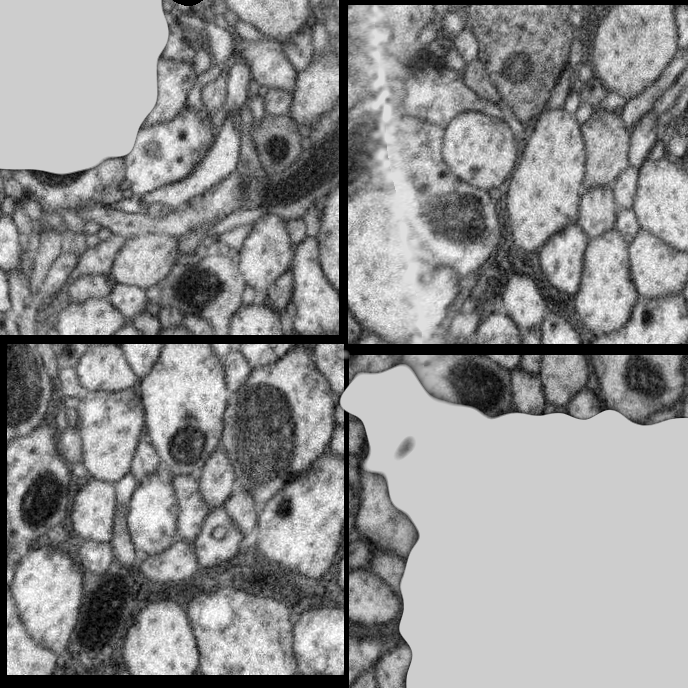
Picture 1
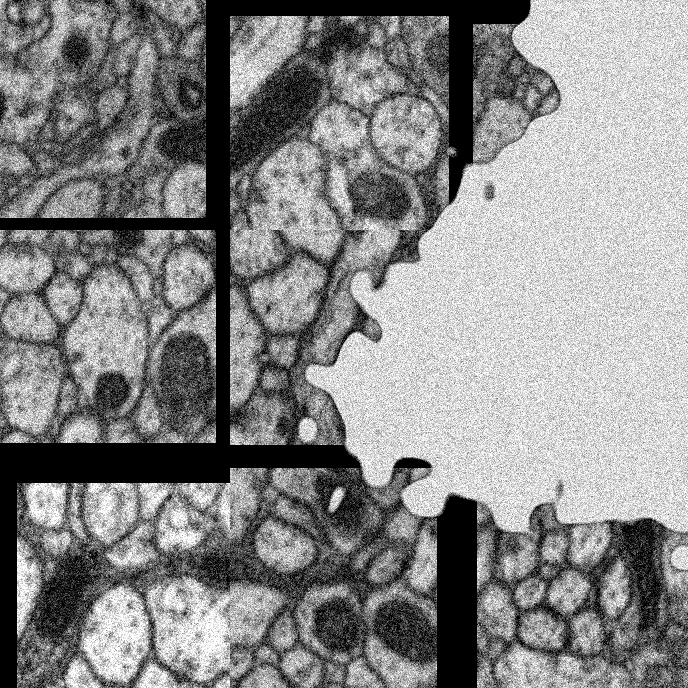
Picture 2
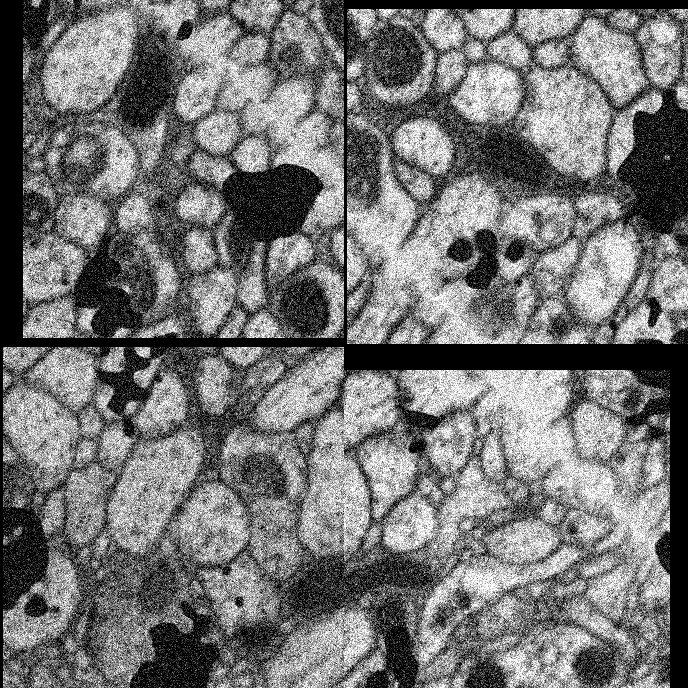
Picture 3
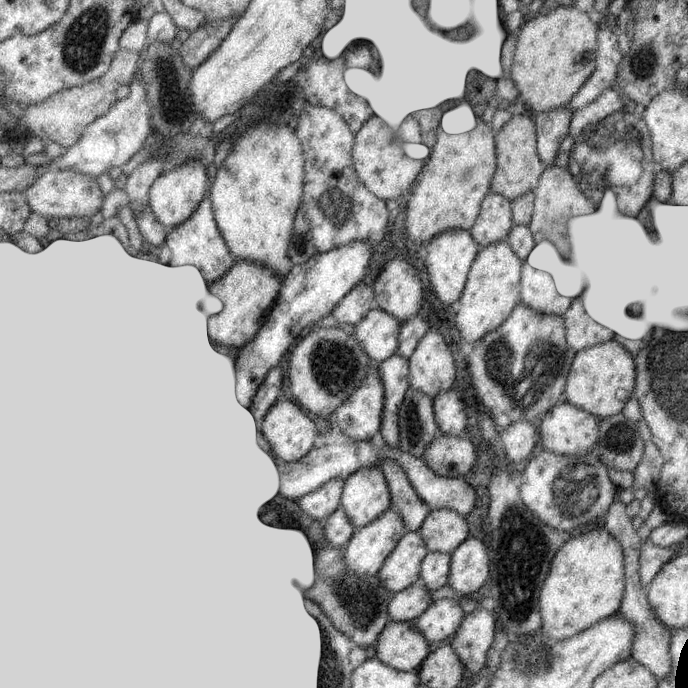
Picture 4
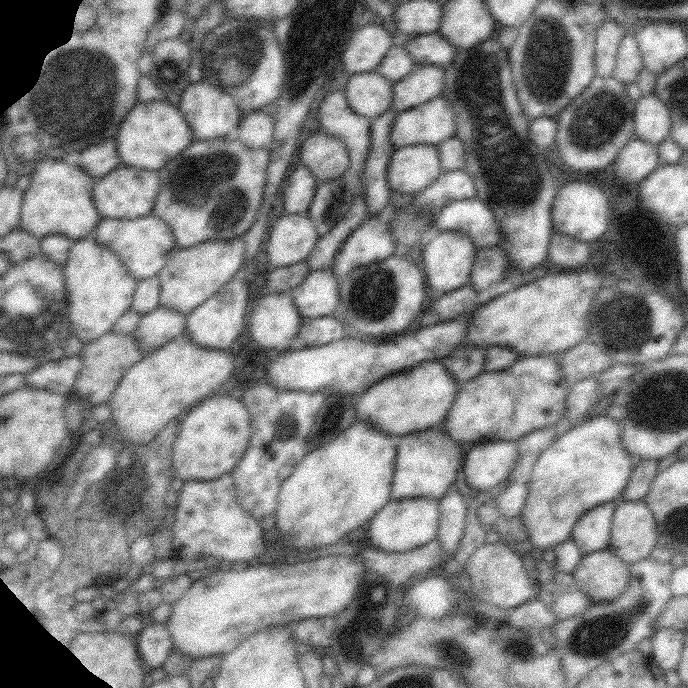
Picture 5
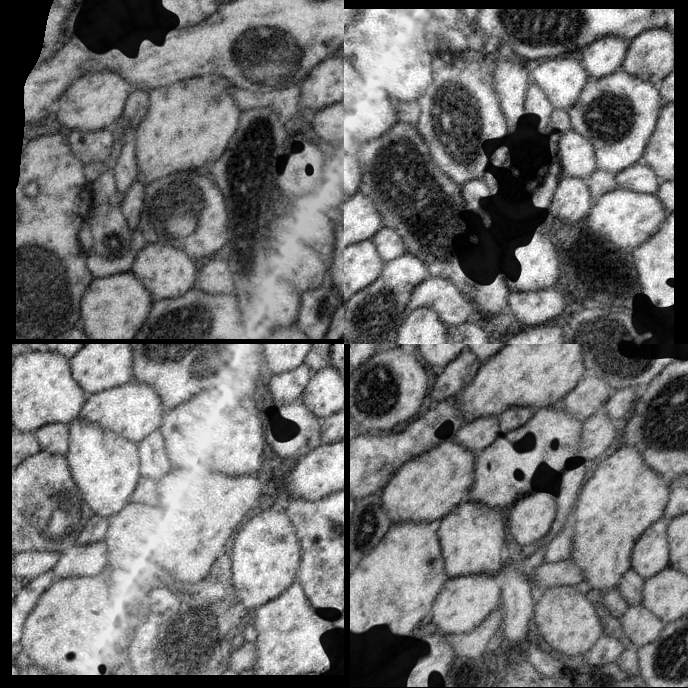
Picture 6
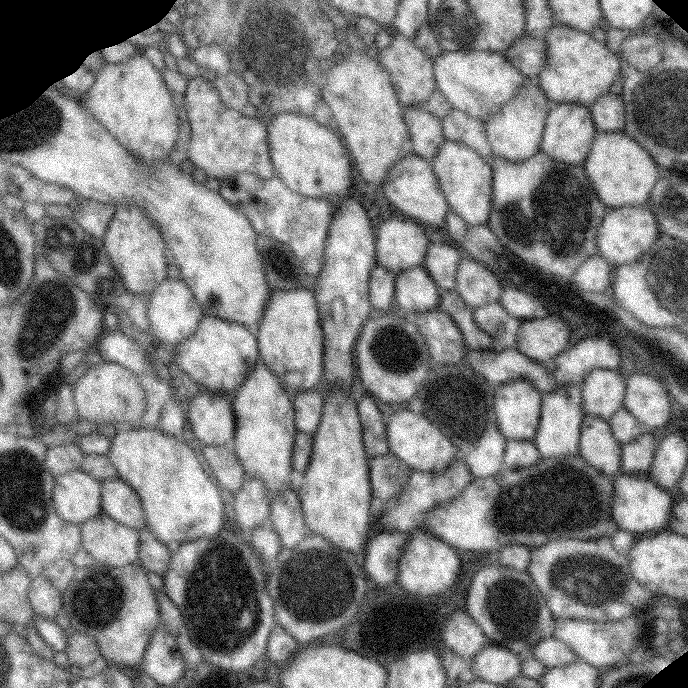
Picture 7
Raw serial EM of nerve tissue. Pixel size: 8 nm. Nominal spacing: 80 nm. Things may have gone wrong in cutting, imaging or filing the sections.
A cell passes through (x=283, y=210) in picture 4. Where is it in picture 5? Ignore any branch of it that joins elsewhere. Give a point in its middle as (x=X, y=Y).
(x=340, y=487)

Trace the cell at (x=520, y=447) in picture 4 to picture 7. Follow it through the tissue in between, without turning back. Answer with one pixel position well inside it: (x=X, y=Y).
(x=593, y=275)

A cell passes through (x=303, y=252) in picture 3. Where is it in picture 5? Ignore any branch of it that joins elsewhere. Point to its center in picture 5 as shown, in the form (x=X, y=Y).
(x=372, y=241)

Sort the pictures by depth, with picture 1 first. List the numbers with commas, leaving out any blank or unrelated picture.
1, 2, 3, 4, 5, 6, 7

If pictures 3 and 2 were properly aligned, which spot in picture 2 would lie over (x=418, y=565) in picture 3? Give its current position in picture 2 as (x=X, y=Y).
(x=172, y=151)

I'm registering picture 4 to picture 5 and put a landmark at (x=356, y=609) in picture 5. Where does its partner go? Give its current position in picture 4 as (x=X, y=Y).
(x=175, y=87)

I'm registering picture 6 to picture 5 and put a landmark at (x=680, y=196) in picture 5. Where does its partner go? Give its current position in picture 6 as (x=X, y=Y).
(x=624, y=216)

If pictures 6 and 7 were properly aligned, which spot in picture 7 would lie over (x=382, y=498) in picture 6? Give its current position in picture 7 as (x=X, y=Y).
(x=307, y=302)

